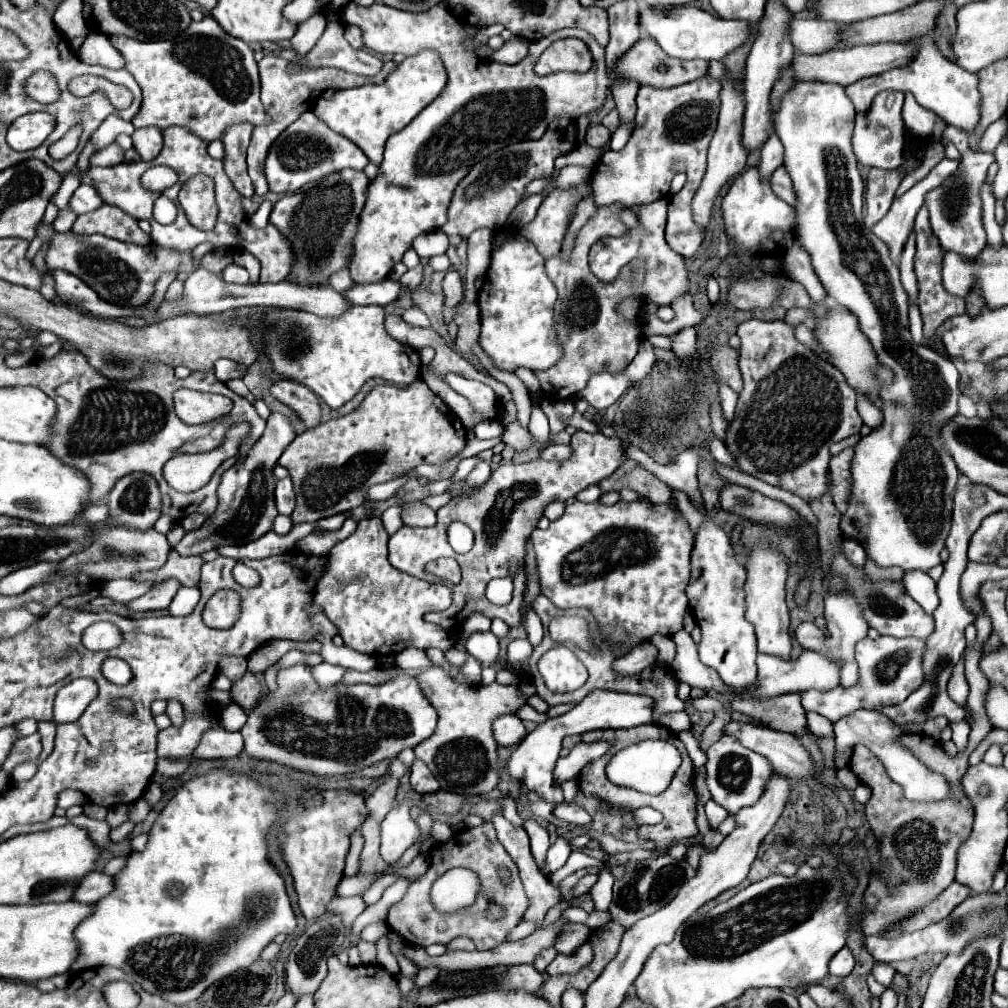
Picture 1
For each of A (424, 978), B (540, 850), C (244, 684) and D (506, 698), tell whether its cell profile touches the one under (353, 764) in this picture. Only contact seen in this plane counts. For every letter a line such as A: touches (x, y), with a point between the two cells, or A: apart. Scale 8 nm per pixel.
A: apart
B: apart
C: touches (256, 704)
D: touches (432, 705)

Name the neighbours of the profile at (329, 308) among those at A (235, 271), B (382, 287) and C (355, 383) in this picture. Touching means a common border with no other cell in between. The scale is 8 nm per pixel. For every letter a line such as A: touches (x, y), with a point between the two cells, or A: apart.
A: touches (231, 281)
B: touches (345, 299)
C: touches (312, 312)

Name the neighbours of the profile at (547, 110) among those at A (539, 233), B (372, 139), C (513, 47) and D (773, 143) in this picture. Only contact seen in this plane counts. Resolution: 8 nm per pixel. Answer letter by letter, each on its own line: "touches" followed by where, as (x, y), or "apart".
A: apart
B: touches (423, 107)
C: touches (507, 63)
D: apart

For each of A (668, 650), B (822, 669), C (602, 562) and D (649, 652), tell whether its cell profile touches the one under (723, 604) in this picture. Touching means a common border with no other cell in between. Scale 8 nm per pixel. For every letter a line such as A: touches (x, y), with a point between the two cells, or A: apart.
A: apart
B: touches (757, 673)
C: touches (689, 573)
D: apart

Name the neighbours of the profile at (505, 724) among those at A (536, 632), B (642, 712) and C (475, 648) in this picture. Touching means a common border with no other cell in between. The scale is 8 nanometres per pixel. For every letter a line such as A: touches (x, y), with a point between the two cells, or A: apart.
A: apart
B: touches (522, 739)
C: apart

